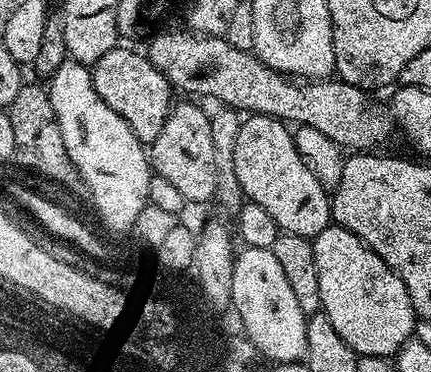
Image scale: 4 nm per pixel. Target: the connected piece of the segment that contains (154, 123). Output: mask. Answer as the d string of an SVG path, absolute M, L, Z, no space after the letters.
M116 47L108 51L108 55L100 55L100 59L92 67L96 95L132 127L136 139L149 143L160 135L164 123L172 108L170 93L172 86L168 78L153 65L145 52L134 49Z

